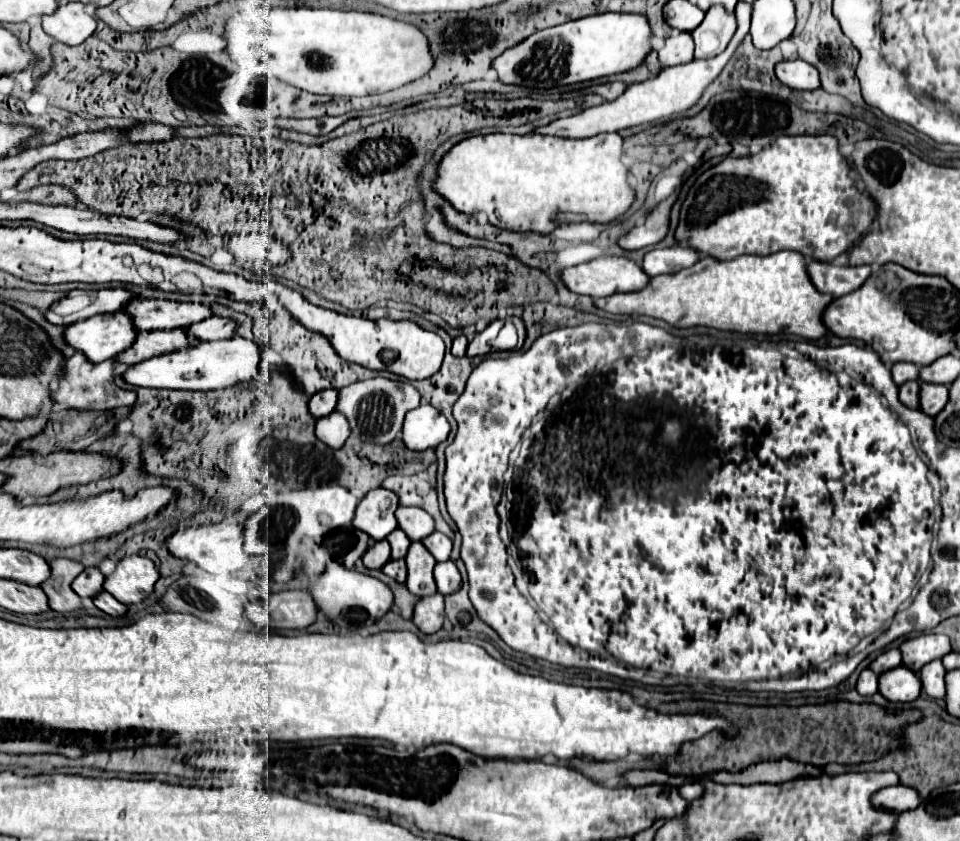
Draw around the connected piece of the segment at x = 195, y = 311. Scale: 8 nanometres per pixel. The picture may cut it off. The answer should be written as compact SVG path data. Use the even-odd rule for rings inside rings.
M165 298L135 300L123 310L131 312L137 330L187 328L213 314L211 308L201 302L173 302Z

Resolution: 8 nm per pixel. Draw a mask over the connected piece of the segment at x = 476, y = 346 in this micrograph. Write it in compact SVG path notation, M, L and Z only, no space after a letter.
M495 320L483 332L475 334L475 338L467 346L467 356L483 356L483 354L489 354L493 350L489 342L499 334L501 328L503 328L503 320Z

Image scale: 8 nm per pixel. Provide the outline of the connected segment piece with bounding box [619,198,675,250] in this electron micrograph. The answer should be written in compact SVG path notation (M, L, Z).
M669 198L665 202L661 202L645 220L645 224L635 226L629 234L625 234L619 240L619 246L625 250L637 250L637 248L645 248L645 246L655 246L661 240L665 240L667 232L669 232L669 212L675 204L675 198Z

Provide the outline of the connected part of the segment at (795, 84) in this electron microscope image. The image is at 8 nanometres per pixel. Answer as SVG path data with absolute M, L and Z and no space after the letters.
M787 60L775 66L777 78L795 90L815 90L819 88L819 74L815 66L803 60Z

